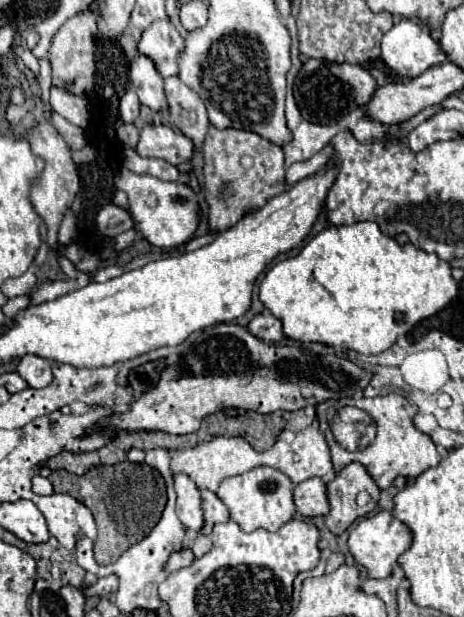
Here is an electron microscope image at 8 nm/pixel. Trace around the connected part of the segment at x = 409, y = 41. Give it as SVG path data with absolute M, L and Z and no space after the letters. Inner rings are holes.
M402 19L384 33L382 59L402 77L418 77L448 57L424 27L412 19Z

